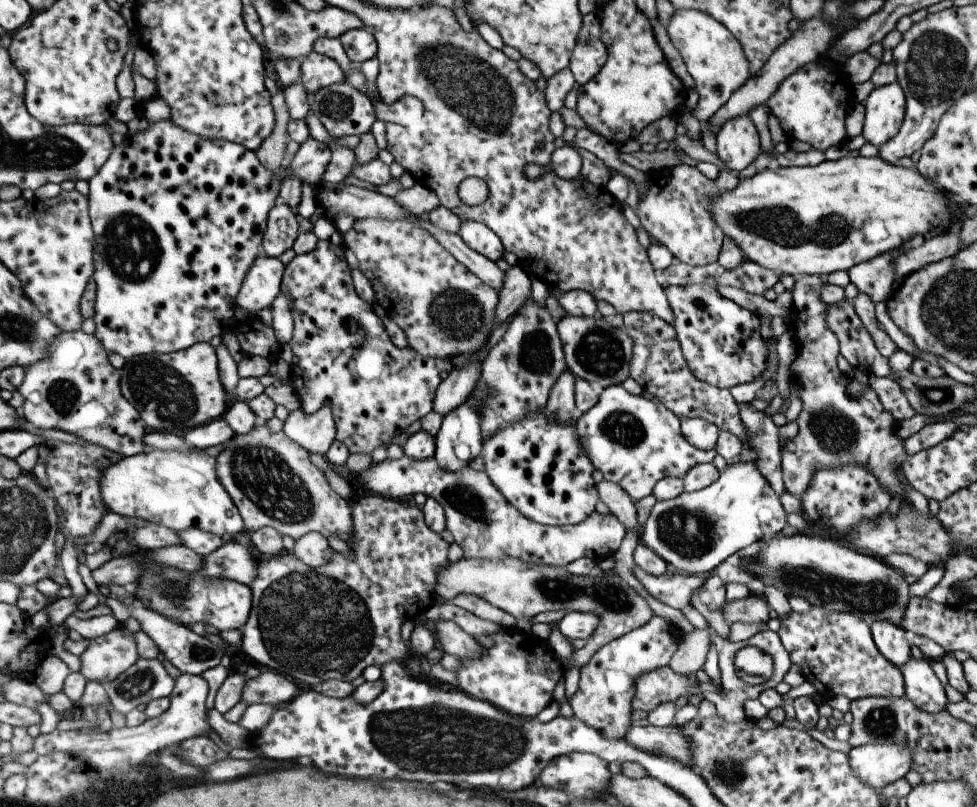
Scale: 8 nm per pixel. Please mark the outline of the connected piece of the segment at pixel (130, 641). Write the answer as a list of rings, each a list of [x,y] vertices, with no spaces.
[[[119,625],[113,631],[89,640],[79,658],[80,674],[87,682],[107,686],[139,659],[134,633]]]

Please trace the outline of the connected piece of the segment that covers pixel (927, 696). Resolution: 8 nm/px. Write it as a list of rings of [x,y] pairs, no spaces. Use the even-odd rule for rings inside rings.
[[[926,658],[912,660],[899,668],[903,674],[906,697],[908,700],[930,714],[946,711],[948,698],[945,686],[938,680],[932,663]]]

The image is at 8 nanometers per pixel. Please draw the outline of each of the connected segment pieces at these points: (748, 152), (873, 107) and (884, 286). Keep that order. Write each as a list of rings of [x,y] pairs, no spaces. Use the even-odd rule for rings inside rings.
[[[748,116],[728,120],[716,134],[718,157],[738,174],[761,153],[759,132]]]
[[[898,81],[875,88],[863,105],[865,121],[861,134],[866,142],[879,149],[892,140],[902,126],[906,108],[904,90]]]
[[[908,243],[898,250],[890,250],[886,254],[880,254],[872,260],[857,264],[847,271],[851,282],[862,294],[868,294],[872,304],[886,302],[891,295],[894,284],[894,258],[910,248]]]

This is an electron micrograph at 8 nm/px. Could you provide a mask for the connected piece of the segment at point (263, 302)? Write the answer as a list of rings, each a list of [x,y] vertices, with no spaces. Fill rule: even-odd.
[[[258,256],[246,273],[242,288],[236,296],[236,304],[247,314],[255,314],[270,308],[281,293],[285,265],[276,257]]]

